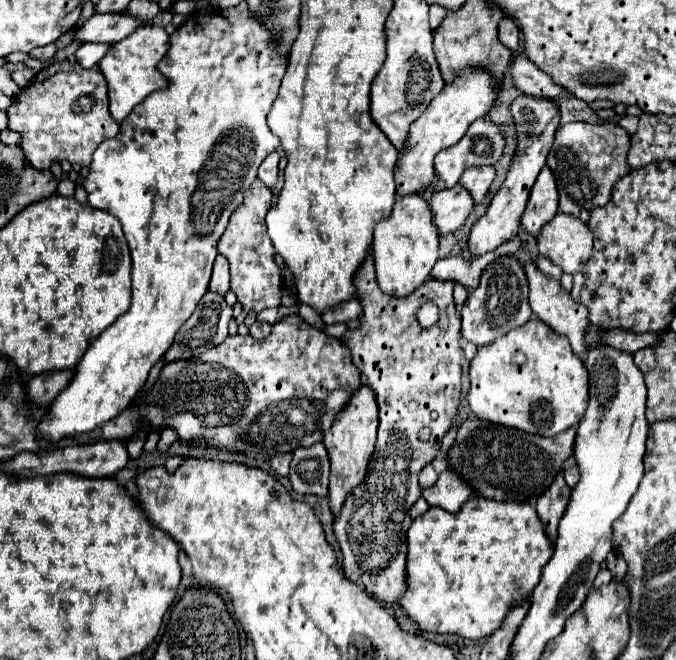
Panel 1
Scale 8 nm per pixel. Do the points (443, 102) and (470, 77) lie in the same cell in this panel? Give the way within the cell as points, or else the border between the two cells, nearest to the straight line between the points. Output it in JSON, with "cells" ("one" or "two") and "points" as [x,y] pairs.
{"cells":"one","points":[[464,96]]}

